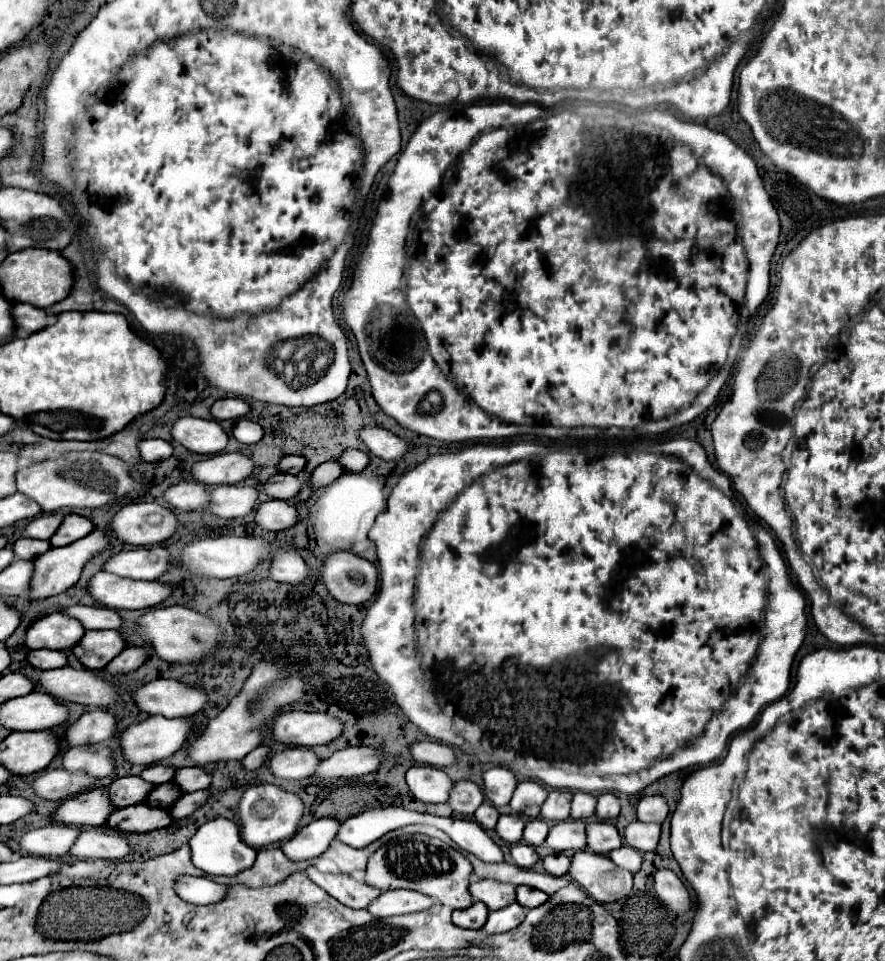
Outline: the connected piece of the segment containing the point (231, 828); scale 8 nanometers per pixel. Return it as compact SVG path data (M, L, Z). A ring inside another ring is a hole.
M215 818L211 822L205 822L189 840L189 848L191 848L191 862L205 874L213 874L213 876L233 876L249 868L249 864L253 864L253 856L257 854L255 848L249 848L241 840L239 826L225 818Z

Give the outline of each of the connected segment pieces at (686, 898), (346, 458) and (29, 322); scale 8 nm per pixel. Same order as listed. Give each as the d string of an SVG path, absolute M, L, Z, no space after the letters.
M657 870L655 872L655 892L657 898L669 908L673 910L677 916L683 916L691 910L691 896L687 886L683 884L683 880L671 872L671 870Z
M345 450L337 460L345 472L361 472L369 464L369 456L361 450Z
M13 304L11 314L13 314L15 330L17 330L17 334L21 334L21 336L33 334L33 332L45 328L45 326L51 322L51 318L45 314L45 310L33 308L33 306L29 306L29 304Z

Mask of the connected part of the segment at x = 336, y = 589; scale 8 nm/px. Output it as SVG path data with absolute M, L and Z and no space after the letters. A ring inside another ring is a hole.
M347 550L325 556L321 576L329 594L343 604L363 604L377 590L377 568Z

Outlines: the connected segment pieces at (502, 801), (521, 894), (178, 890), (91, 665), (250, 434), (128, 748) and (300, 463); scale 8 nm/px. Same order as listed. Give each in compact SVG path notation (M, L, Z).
M493 766L489 768L485 774L483 774L483 790L487 794L487 798L491 800L493 806L505 806L509 804L511 796L513 796L513 790L517 786L517 780L513 776L511 770L507 768L501 768L501 766Z
M519 886L517 888L517 902L525 908L535 908L535 906L541 906L543 902L547 902L547 894L541 892L541 890L535 890L535 888L529 888L529 886Z
M179 876L175 880L175 886L173 886L175 894L181 900L189 900L189 904L197 904L197 906L205 906L205 904L221 900L221 896L225 896L225 888L227 886L215 884L205 876L201 876L201 878L197 878L197 876Z
M87 630L73 646L73 654L89 670L103 670L121 650L125 640L117 630Z
M237 420L233 426L233 436L243 444L255 444L263 438L263 430L251 420Z
M149 716L121 732L119 748L127 762L151 766L175 754L187 740L189 730L191 722L187 718L169 720L165 716Z
M283 456L277 464L277 468L287 474L299 474L303 470L303 466L305 466L305 458L301 458L301 456Z

